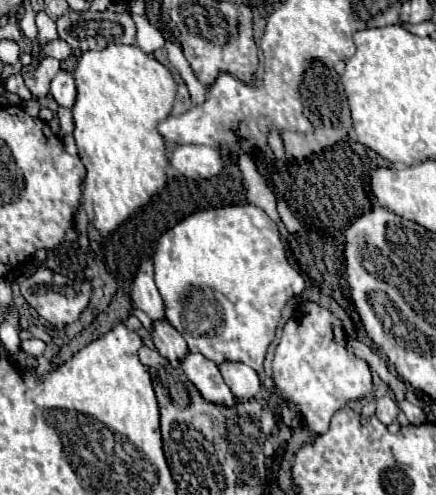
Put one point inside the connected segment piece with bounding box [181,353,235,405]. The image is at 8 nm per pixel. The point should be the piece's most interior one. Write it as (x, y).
(204, 374)

